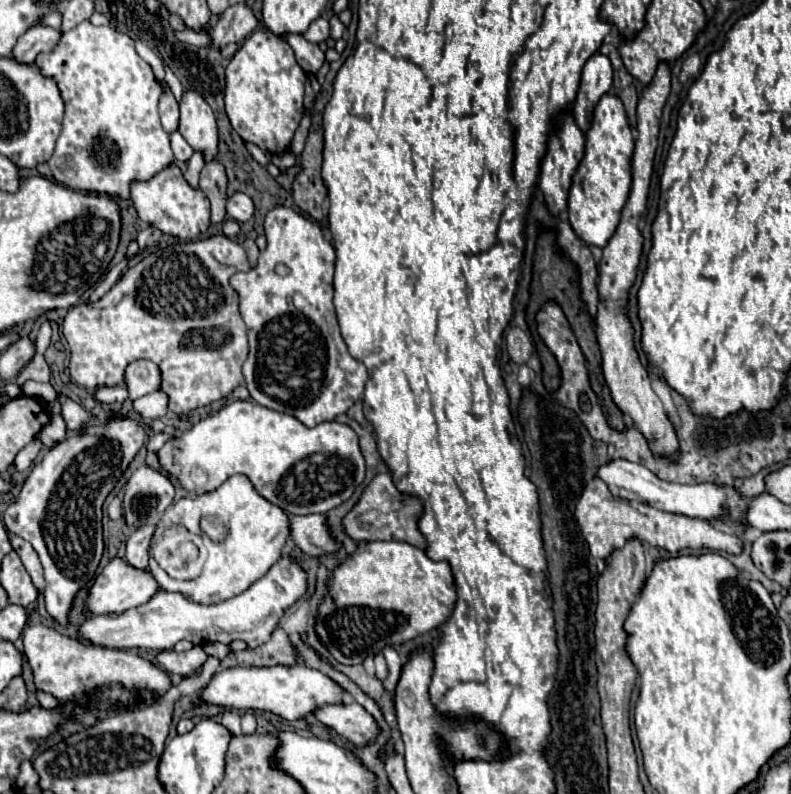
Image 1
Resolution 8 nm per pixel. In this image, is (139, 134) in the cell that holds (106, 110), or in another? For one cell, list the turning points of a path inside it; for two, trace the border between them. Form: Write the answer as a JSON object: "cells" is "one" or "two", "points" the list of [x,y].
{"cells":"one","points":[[119,129]]}

